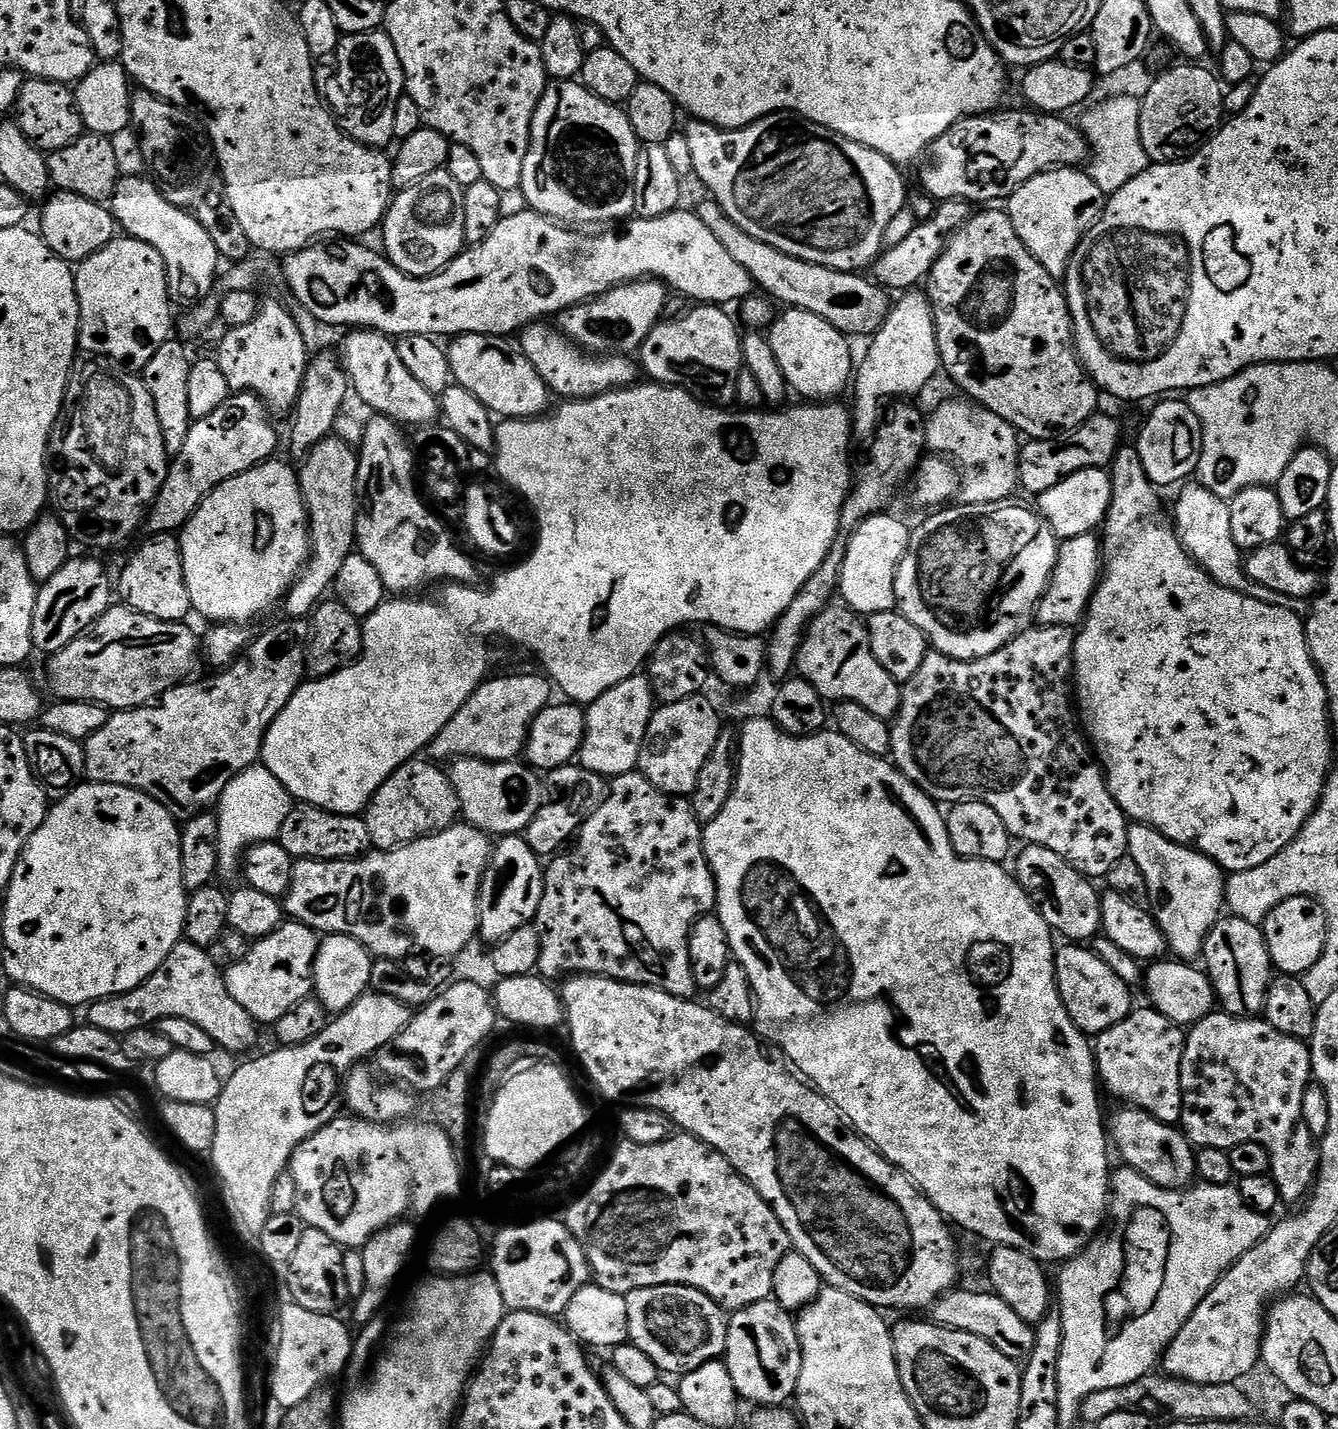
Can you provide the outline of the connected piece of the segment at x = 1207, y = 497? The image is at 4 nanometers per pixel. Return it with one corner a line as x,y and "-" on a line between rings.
1199,482
1185,483
1180,490
1181,492
1176,496
1176,520
1174,519
1176,536
1185,550
1195,558
1197,564
1207,570
1208,576
1222,586
1226,586
1226,590
1234,590
1243,596
1255,598
1266,606
1290,610
1290,614
1298,614
1301,618
1307,617
1310,611
1309,601
1286,598
1286,594
1274,594
1274,590
1266,590
1266,586
1258,586
1258,582
1254,582
1244,573
1242,550
1230,534
1229,501
1214,494
1205,484

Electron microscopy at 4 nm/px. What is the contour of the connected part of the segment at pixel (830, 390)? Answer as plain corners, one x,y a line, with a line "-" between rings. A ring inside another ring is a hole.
801,308
781,311
773,320
767,338
774,350
774,358
778,358
778,366
782,366
789,389
805,401
828,402
839,397
836,395
847,384
849,387
854,376
849,337
830,326
830,322
818,318
818,314
810,314

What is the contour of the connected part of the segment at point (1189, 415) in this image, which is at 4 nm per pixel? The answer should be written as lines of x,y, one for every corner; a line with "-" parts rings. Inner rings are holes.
1164,398
1148,416
1148,421
1140,428
1140,437
1134,441
1136,453
1142,458
1142,466
1153,484
1176,484
1187,481
1188,476
1197,471
1202,454
1202,426
1198,414
1183,399

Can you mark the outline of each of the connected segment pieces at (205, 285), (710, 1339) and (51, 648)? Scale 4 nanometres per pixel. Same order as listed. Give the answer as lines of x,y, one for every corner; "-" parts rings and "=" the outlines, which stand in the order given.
140,178
129,179
128,192
117,190
111,198
110,211
117,225
133,240
146,242
162,254
168,275
168,297
173,305
180,307
181,304
191,309
213,295
212,287
215,284
217,287
222,265
220,251
189,209
174,206
160,193
155,183
143,184
142,181
=
677,1284
650,1286
627,1293
624,1301
630,1343
657,1364
661,1373
683,1374
723,1357
729,1317
702,1290
=
69,558
66,566
54,574
45,584
39,585
34,606
32,647
37,653
60,652
70,642
83,636
92,625
97,624
114,604
114,584
108,581
108,572
96,560

